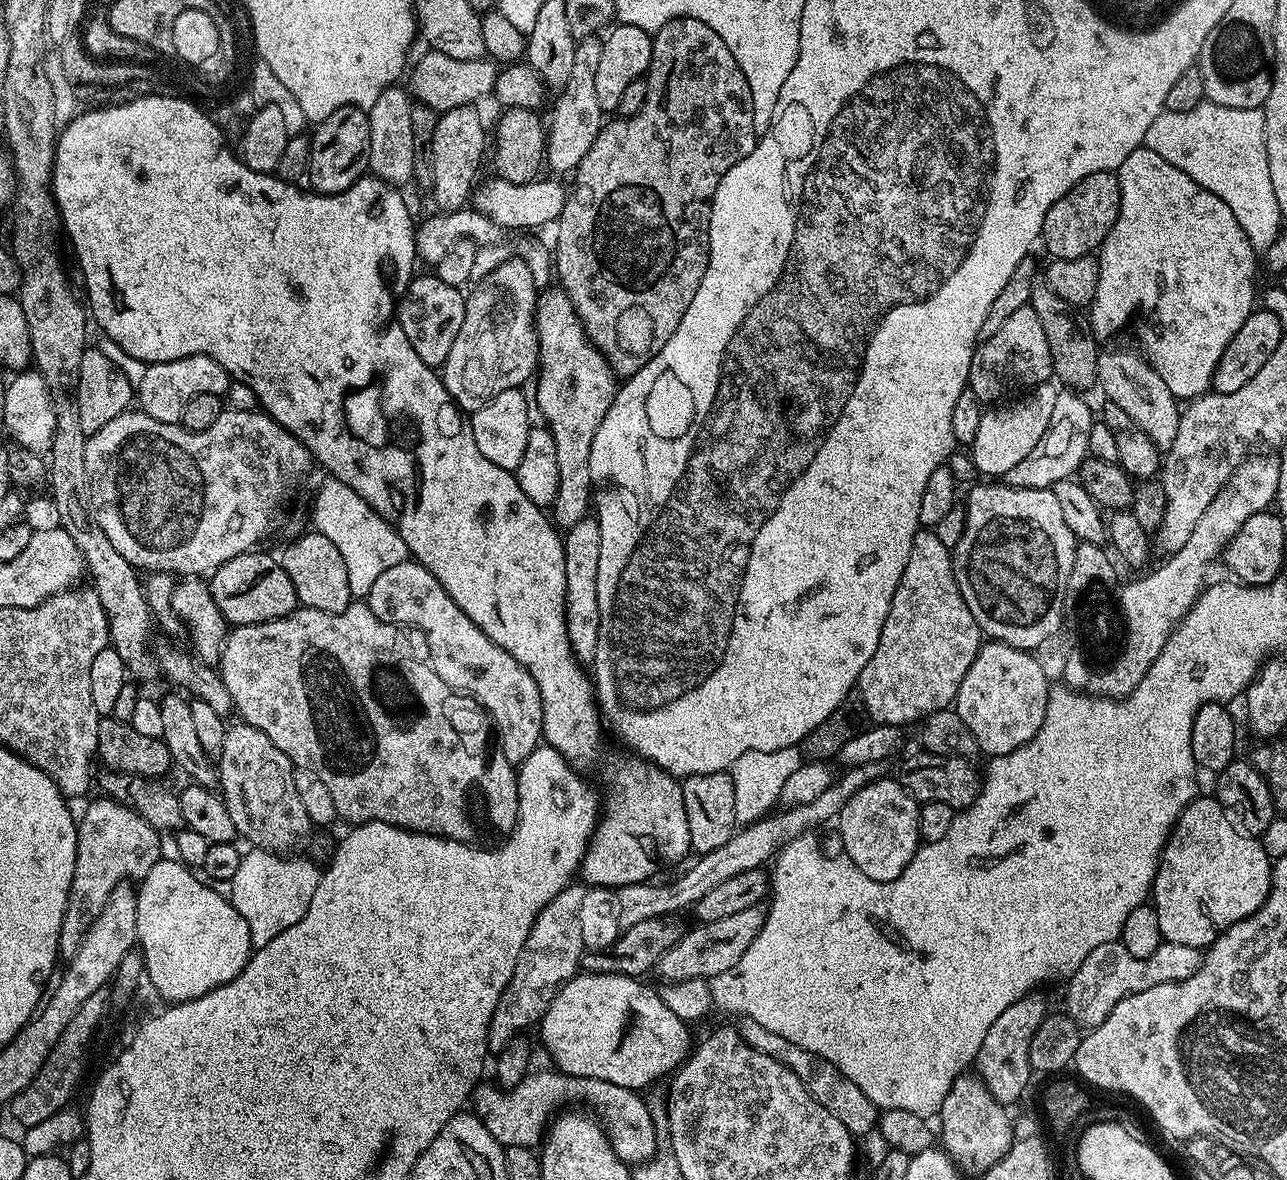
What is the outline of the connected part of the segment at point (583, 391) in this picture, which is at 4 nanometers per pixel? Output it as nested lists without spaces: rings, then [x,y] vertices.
[[[549,286],[539,293],[536,297],[536,319],[534,321],[536,326],[536,337],[538,338],[538,346],[540,347],[540,359],[538,361],[538,371],[534,376],[534,385],[536,384],[536,400],[534,396],[534,404],[540,407],[540,412],[544,415],[543,423],[552,431],[554,438],[554,446],[558,446],[558,498],[552,504],[550,509],[550,516],[553,521],[561,529],[567,530],[573,528],[574,525],[583,518],[589,515],[590,505],[594,500],[594,485],[590,478],[590,442],[594,442],[594,434],[598,434],[598,426],[602,422],[602,418],[606,418],[606,410],[610,410],[610,406],[616,397],[616,390],[618,387],[618,377],[608,364],[608,359],[603,356],[600,351],[588,341],[588,335],[584,333],[584,323],[578,318],[578,314],[574,310],[574,306],[570,302],[570,298],[564,293],[563,288],[559,286]]]

